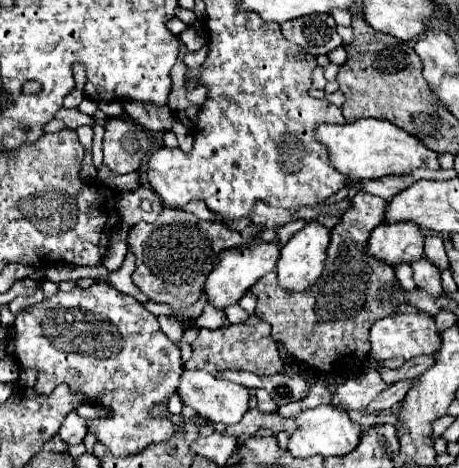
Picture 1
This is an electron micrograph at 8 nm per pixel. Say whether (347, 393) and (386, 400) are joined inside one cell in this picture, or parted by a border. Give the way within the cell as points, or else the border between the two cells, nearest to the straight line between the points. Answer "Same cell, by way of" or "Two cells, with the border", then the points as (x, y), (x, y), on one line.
Two cells, with the border (365, 411), (381, 393), (384, 393), (384, 390), (389, 388), (389, 385)

